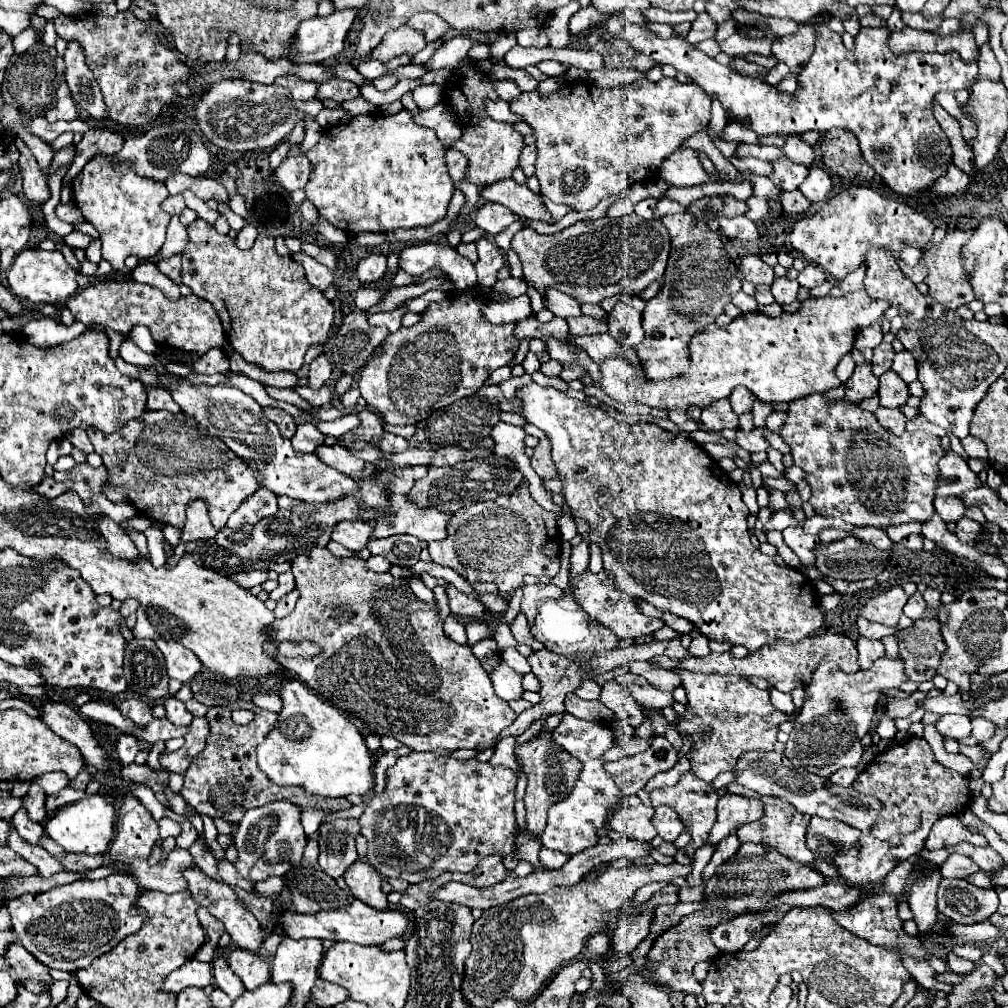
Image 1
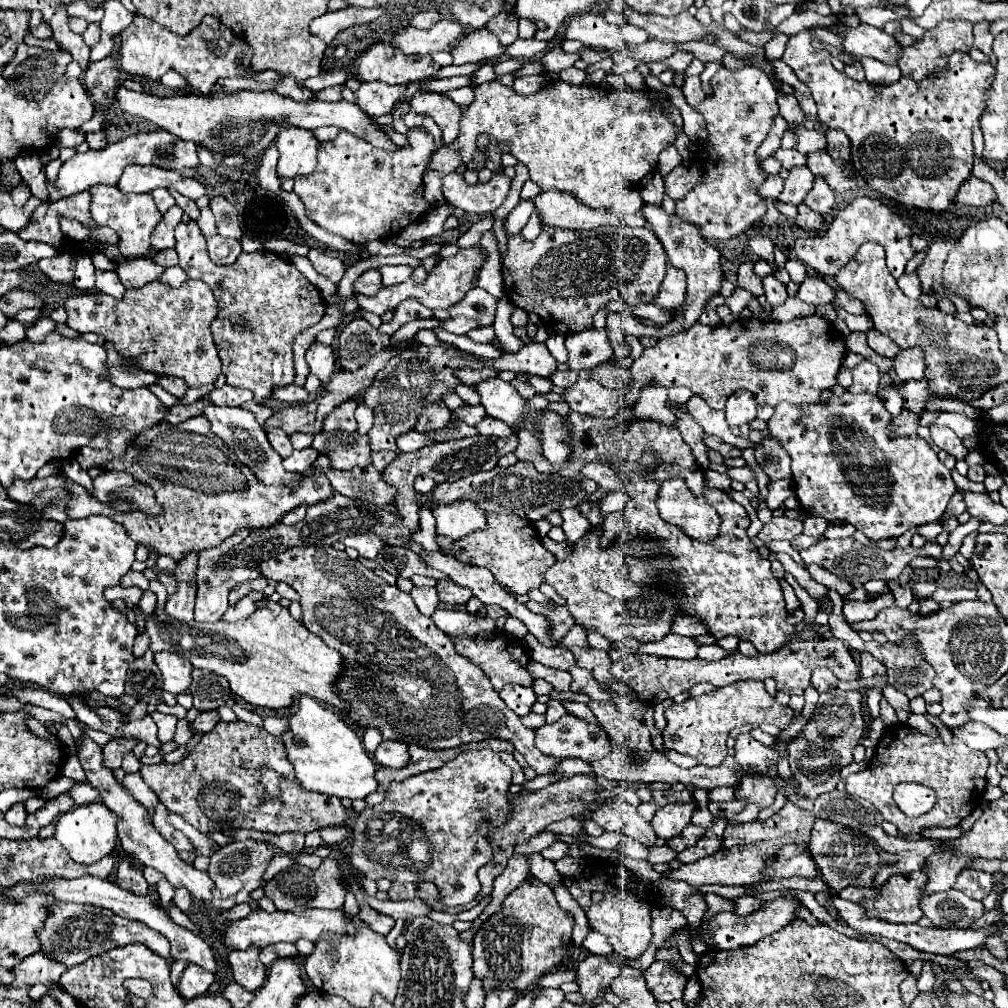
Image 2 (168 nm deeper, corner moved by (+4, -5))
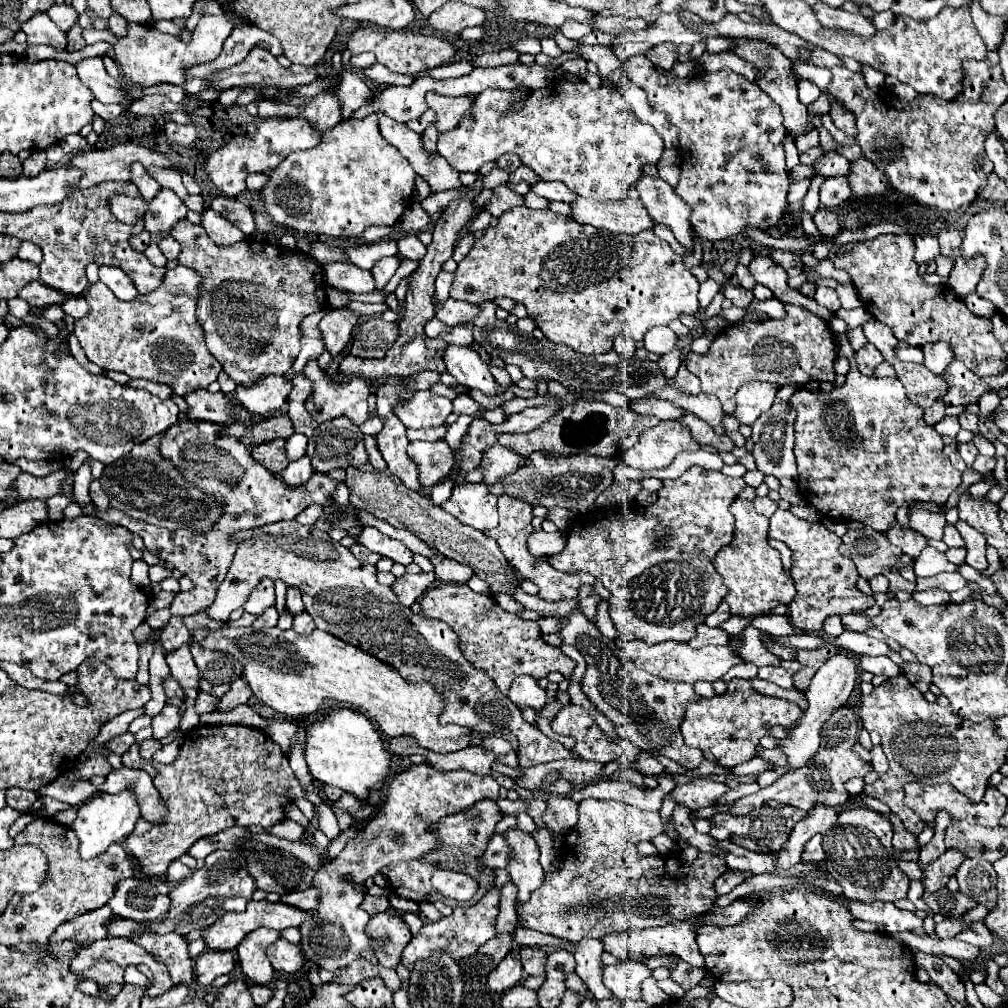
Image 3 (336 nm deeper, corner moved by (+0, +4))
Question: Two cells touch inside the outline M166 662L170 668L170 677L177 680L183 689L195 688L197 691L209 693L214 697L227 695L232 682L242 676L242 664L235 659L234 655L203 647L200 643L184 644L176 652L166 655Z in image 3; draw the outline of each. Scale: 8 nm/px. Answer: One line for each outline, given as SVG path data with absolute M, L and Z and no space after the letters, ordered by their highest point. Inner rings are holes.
M189 643L166 655L166 662L170 668L170 677L177 680L183 689L195 688L200 691L200 671L194 662Z
M200 643L190 645L194 662L200 671L200 691L214 697L230 692L231 684L242 676L242 664L234 655L203 647Z

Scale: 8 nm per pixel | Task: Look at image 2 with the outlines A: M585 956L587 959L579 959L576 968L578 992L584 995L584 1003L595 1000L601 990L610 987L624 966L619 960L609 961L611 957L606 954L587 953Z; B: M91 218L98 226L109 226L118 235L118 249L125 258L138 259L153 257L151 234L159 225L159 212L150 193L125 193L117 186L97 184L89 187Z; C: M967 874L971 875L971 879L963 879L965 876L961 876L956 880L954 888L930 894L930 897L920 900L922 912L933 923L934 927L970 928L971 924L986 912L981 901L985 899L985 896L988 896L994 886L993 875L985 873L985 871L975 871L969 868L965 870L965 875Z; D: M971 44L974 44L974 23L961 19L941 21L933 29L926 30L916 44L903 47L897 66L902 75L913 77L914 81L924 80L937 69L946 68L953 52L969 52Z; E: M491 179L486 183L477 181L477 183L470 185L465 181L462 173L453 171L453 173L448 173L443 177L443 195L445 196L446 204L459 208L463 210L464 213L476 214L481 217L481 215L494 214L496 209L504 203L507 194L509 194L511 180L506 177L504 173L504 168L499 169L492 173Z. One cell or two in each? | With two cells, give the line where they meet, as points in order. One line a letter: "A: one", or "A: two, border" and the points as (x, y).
A: one
B: one
C: two, border (953, 888), (957, 888), (980, 901)
D: one
E: one

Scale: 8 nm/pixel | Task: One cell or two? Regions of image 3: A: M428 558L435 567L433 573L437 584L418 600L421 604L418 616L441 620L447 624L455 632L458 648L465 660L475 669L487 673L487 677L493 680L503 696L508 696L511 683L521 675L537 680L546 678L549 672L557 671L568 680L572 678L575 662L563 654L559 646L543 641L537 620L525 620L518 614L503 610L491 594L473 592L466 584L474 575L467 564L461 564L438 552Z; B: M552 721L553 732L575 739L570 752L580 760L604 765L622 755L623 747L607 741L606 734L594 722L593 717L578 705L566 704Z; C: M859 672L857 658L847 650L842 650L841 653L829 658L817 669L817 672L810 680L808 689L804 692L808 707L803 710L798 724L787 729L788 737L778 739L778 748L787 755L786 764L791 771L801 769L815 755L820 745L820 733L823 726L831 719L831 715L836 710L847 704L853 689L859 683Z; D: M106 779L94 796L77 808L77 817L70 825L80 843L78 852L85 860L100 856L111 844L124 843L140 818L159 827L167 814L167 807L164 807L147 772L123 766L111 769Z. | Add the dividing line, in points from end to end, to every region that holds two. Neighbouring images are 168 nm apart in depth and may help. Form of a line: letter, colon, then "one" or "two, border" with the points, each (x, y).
A: two, border (437, 582), (451, 583), (465, 583)
B: one
C: one
D: two, border (99, 790), (117, 792), (123, 789), (130, 789), (139, 804), (142, 817)

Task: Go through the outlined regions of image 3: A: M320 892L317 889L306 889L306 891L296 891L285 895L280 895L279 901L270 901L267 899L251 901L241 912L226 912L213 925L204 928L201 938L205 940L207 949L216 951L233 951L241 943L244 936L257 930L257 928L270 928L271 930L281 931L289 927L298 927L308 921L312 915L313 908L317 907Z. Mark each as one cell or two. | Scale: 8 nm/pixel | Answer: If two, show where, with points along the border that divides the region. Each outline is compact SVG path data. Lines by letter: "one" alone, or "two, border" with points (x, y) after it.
A: two, border (277, 901), (304, 911), (311, 911)

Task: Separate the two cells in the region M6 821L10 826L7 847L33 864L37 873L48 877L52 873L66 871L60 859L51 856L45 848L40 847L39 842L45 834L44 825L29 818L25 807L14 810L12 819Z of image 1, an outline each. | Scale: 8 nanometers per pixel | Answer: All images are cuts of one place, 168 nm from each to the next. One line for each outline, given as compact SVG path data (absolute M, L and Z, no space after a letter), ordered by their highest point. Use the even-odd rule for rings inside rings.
M25 807L18 808L12 813L12 823L15 825L21 839L31 844L39 844L44 836L44 825L29 818Z
M6 819L10 826L10 832L7 840L7 847L11 848L13 852L19 854L22 858L25 858L27 862L33 864L37 868L37 873L41 873L43 876L51 876L52 873L66 871L65 867L62 867L60 859L57 859L45 848L40 847L39 844L31 844L25 839L21 839L18 832L16 832L15 825L12 823L12 819Z

